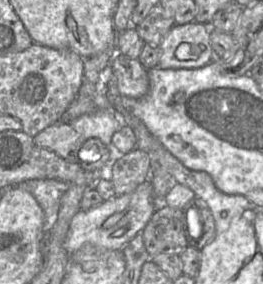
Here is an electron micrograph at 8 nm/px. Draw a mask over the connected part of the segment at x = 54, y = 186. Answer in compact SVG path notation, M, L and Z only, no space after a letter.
M32 179L19 185L23 185L41 206L47 233L58 220L61 199L70 184L56 179Z

